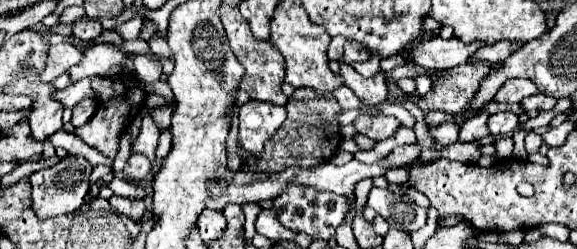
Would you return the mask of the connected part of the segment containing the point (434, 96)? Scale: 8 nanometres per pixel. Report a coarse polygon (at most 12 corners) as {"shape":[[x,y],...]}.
{"shape":[[485,60],[429,74],[417,106],[459,114],[489,76]]}

